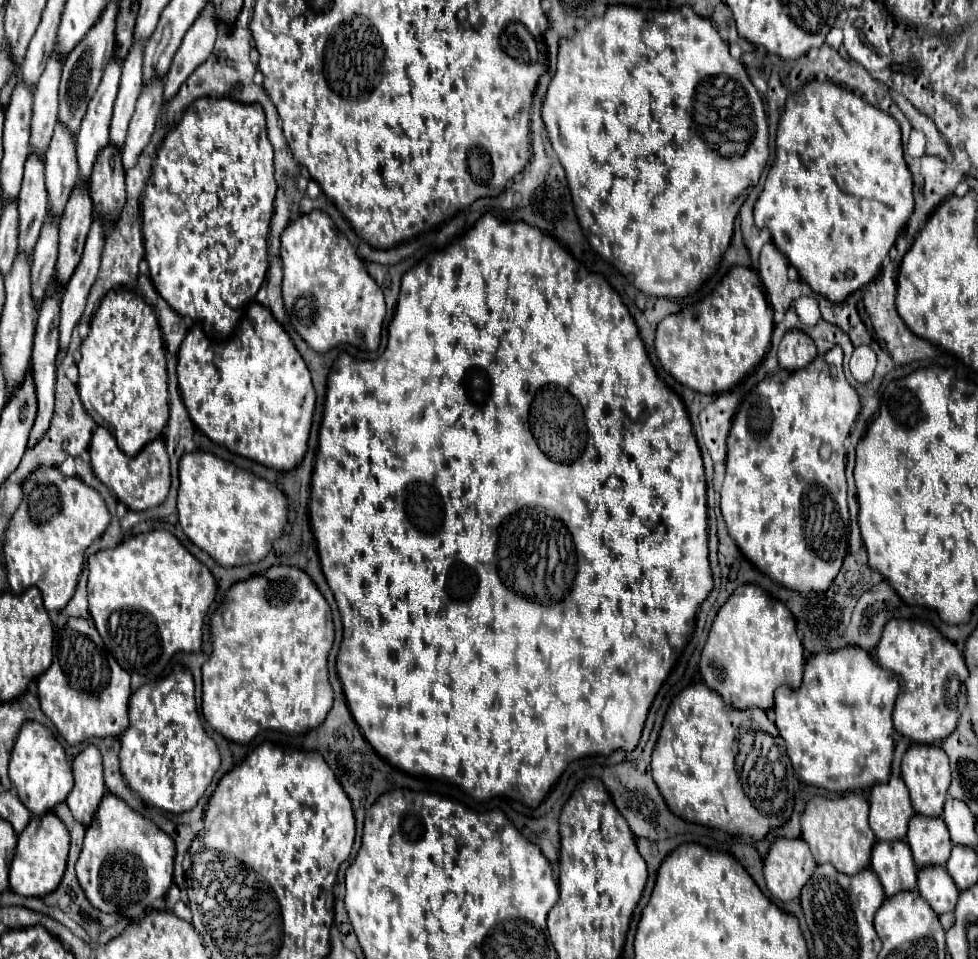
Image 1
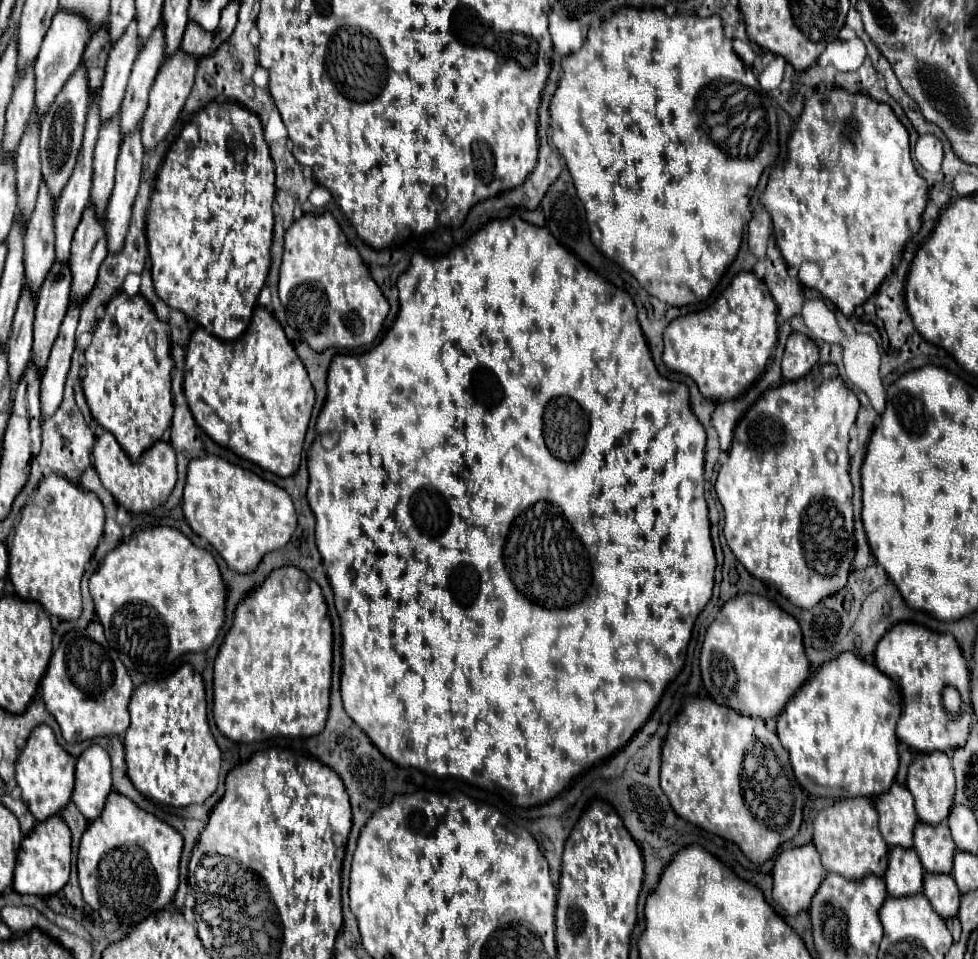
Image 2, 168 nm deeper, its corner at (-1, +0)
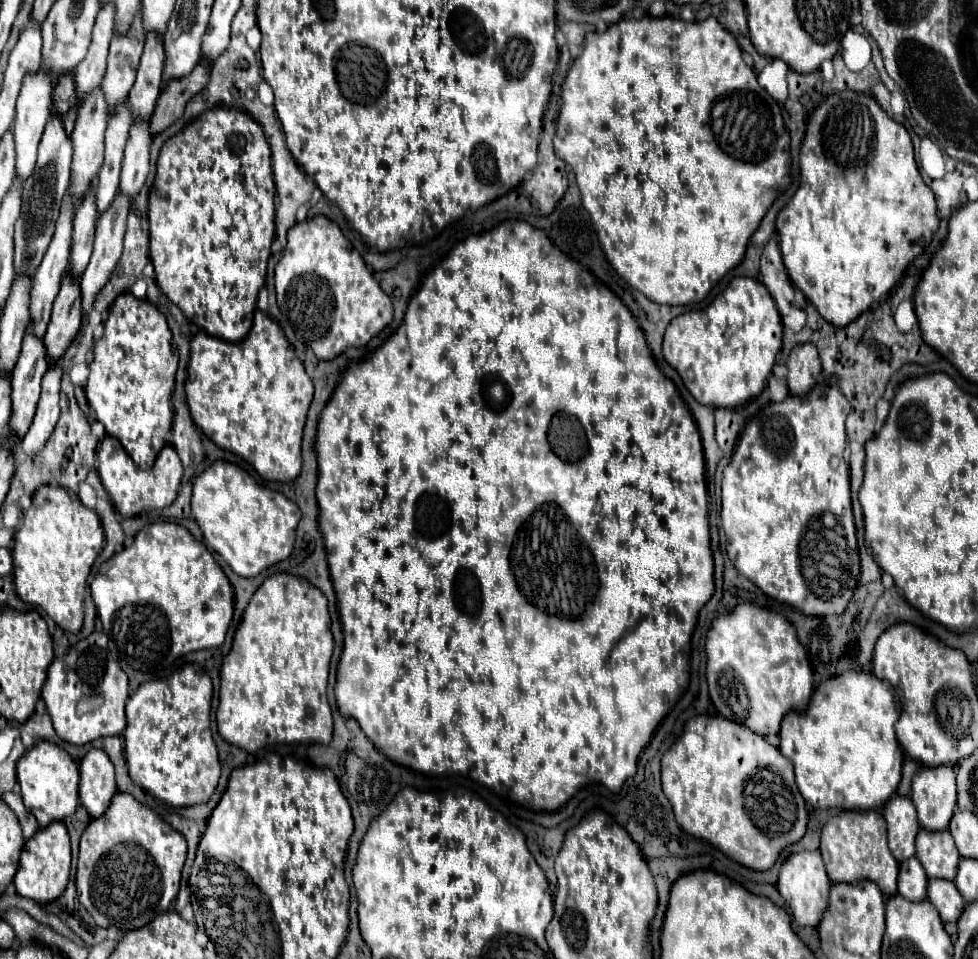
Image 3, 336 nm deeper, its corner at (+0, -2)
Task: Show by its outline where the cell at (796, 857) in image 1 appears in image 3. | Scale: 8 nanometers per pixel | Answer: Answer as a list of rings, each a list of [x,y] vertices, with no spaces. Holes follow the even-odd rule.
[[[800,851],[788,855],[788,859],[780,867],[780,877],[776,883],[784,903],[790,909],[790,915],[800,927],[816,927],[820,921],[820,913],[824,911],[824,905],[828,903],[828,891],[830,891],[830,879],[824,869],[824,861],[818,851]]]

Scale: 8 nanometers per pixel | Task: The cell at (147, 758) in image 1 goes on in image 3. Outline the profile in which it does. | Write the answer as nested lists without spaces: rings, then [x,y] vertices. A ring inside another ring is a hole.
[[[194,663],[178,669],[168,679],[156,679],[142,683],[126,703],[128,725],[124,731],[124,751],[126,763],[130,769],[132,781],[144,791],[152,793],[160,801],[172,807],[188,807],[206,803],[220,779],[220,761],[218,751],[210,733],[210,699],[212,699],[212,681],[210,677]]]

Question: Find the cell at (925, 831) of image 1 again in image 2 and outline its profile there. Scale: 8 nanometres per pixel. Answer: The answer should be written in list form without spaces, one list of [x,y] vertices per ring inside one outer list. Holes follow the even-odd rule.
[[[919,821],[915,827],[915,851],[927,873],[951,873],[957,847],[947,823],[927,825]]]

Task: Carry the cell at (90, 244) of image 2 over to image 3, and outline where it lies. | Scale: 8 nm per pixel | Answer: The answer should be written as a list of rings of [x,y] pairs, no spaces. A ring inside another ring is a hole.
[[[64,273],[60,293],[54,301],[52,319],[48,323],[44,345],[48,349],[50,359],[60,359],[72,339],[78,335],[80,329],[80,315],[82,315],[82,287],[80,277],[72,273]]]

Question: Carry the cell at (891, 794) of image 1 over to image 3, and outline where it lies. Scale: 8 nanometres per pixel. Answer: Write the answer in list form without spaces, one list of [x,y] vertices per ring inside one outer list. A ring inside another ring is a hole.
[[[892,795],[884,805],[884,819],[888,825],[888,845],[896,861],[904,861],[916,853],[914,839],[920,831],[916,809],[908,797]]]

